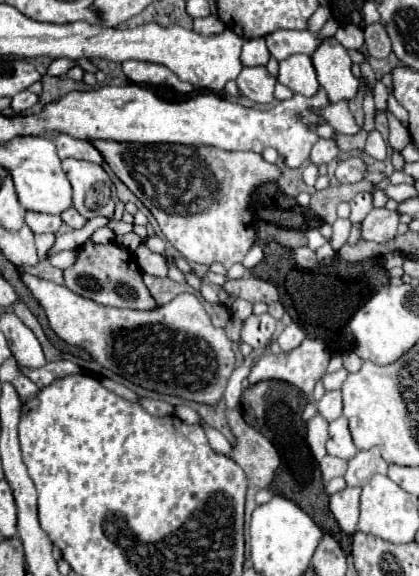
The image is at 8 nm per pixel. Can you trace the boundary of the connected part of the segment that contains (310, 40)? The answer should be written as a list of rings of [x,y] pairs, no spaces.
[[[329,18],[325,22],[325,26],[319,32],[309,32],[309,30],[279,30],[275,34],[269,34],[267,40],[267,48],[271,52],[273,58],[277,60],[285,60],[293,54],[313,54],[325,40],[333,38],[337,32],[337,22],[333,18]]]

